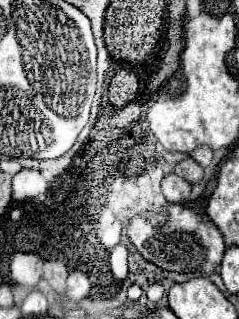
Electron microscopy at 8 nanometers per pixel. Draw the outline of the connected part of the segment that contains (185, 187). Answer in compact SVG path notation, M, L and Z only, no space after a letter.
M167 174L161 182L161 188L163 188L163 196L167 198L167 202L187 202L189 200L191 184L179 178L177 174Z

